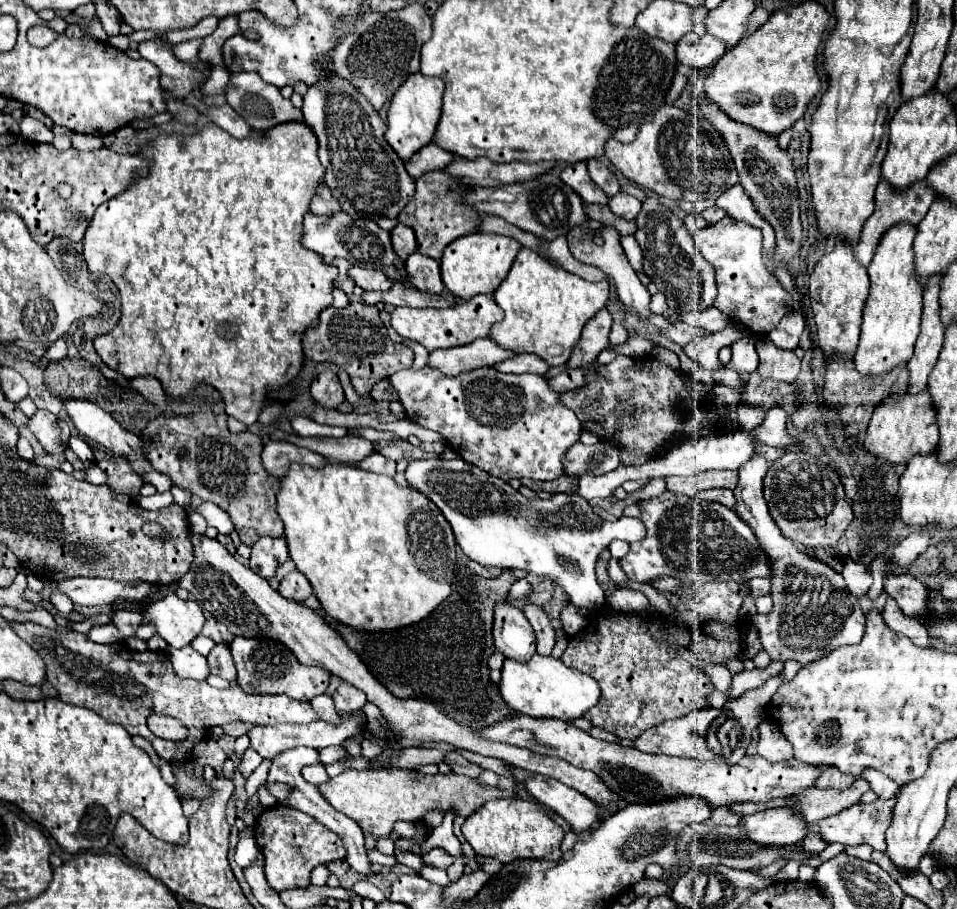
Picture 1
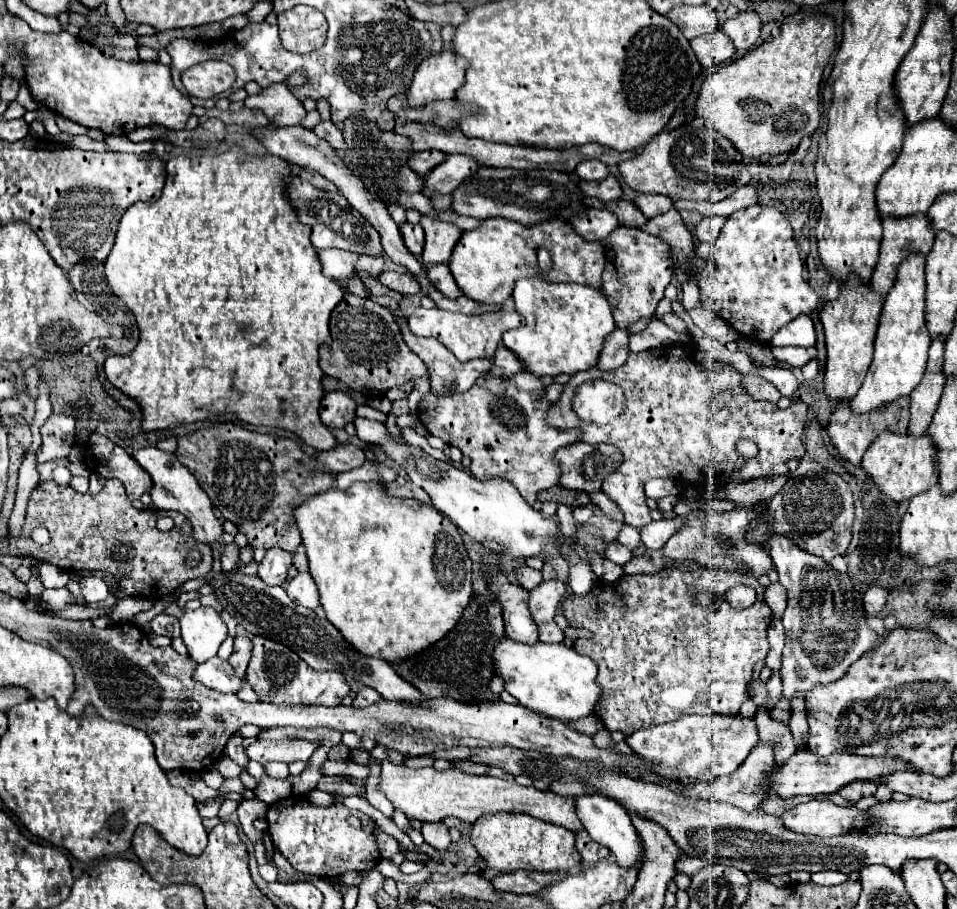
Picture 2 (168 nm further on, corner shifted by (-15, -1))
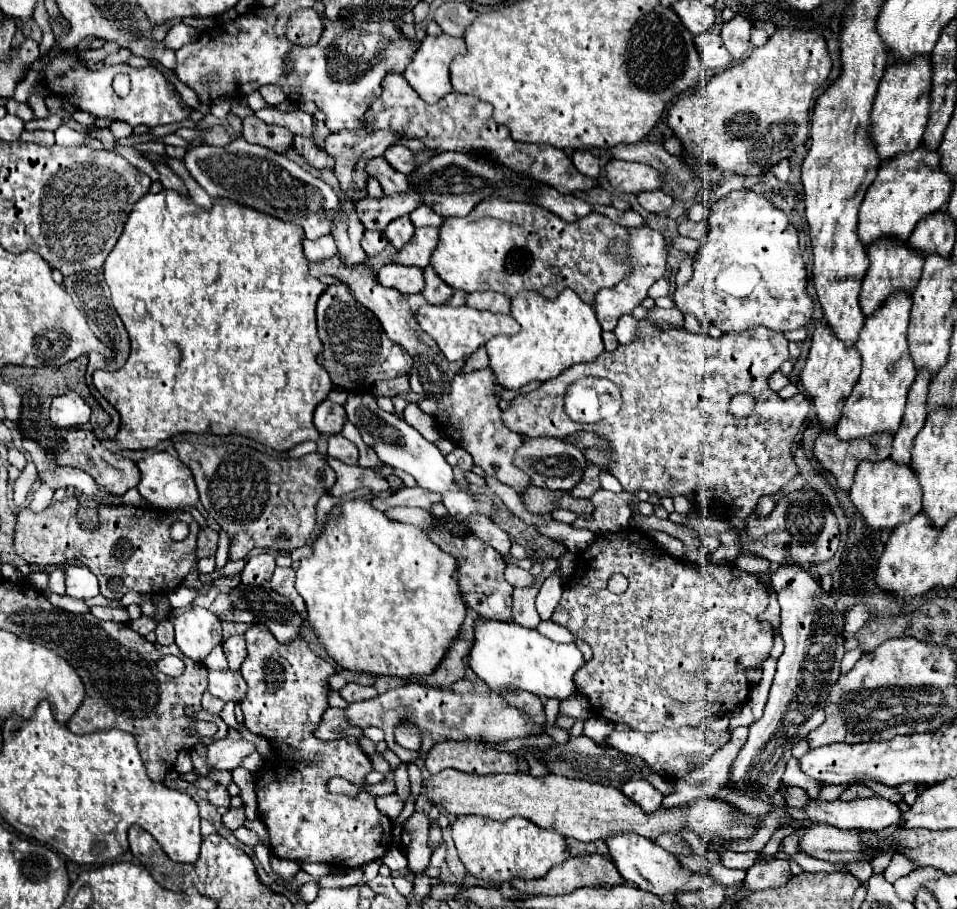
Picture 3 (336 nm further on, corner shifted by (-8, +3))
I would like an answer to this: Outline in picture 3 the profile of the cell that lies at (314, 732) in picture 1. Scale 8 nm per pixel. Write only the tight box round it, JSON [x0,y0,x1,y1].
[207,739,253,771]

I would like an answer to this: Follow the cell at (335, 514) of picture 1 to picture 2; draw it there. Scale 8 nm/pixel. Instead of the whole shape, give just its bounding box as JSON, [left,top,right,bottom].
[294,483,472,663]

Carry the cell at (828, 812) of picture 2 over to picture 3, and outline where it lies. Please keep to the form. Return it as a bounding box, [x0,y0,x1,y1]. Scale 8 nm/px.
[807,799,901,831]

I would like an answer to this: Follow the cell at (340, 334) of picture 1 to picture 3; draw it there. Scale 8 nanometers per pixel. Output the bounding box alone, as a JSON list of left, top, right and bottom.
[317,283,413,391]

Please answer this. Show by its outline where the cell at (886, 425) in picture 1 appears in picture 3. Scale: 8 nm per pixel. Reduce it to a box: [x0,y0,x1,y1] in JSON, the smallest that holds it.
[849,459,921,531]

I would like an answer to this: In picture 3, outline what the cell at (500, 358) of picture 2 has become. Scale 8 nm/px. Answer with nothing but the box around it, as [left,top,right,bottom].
[463,347,489,373]

